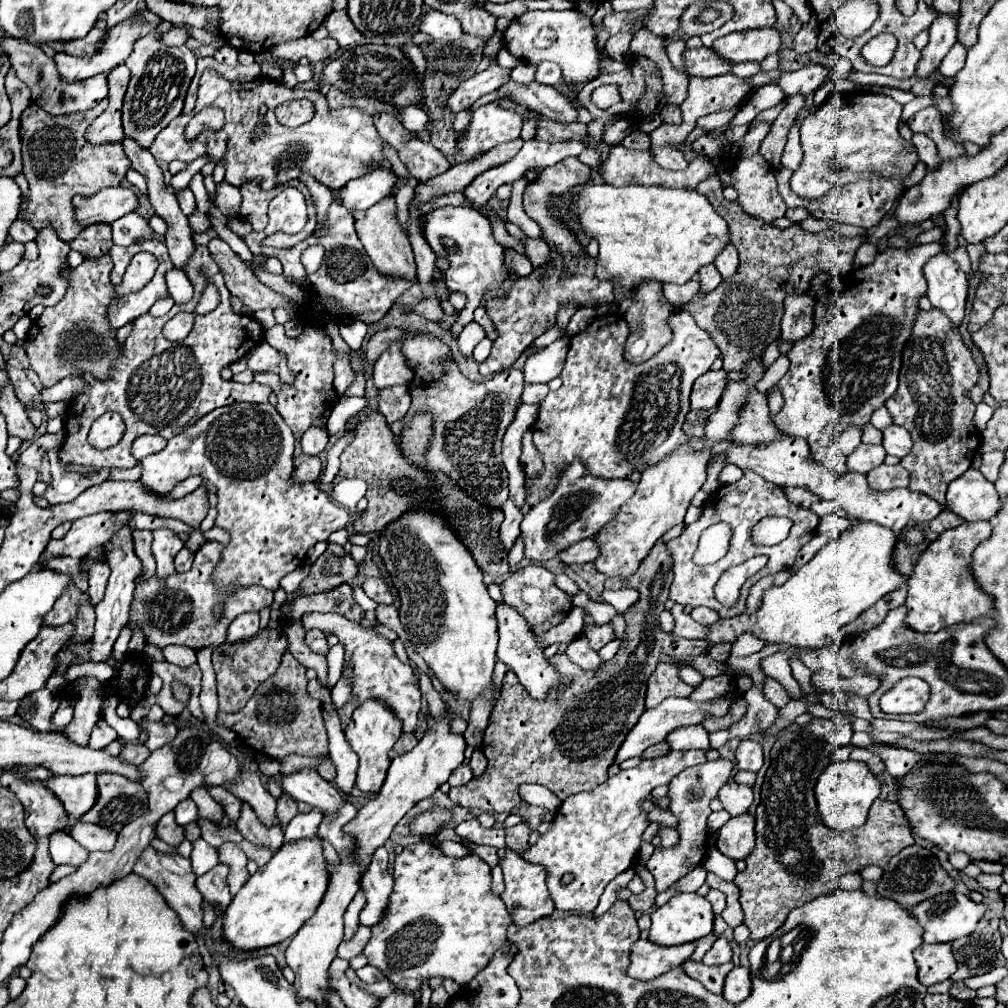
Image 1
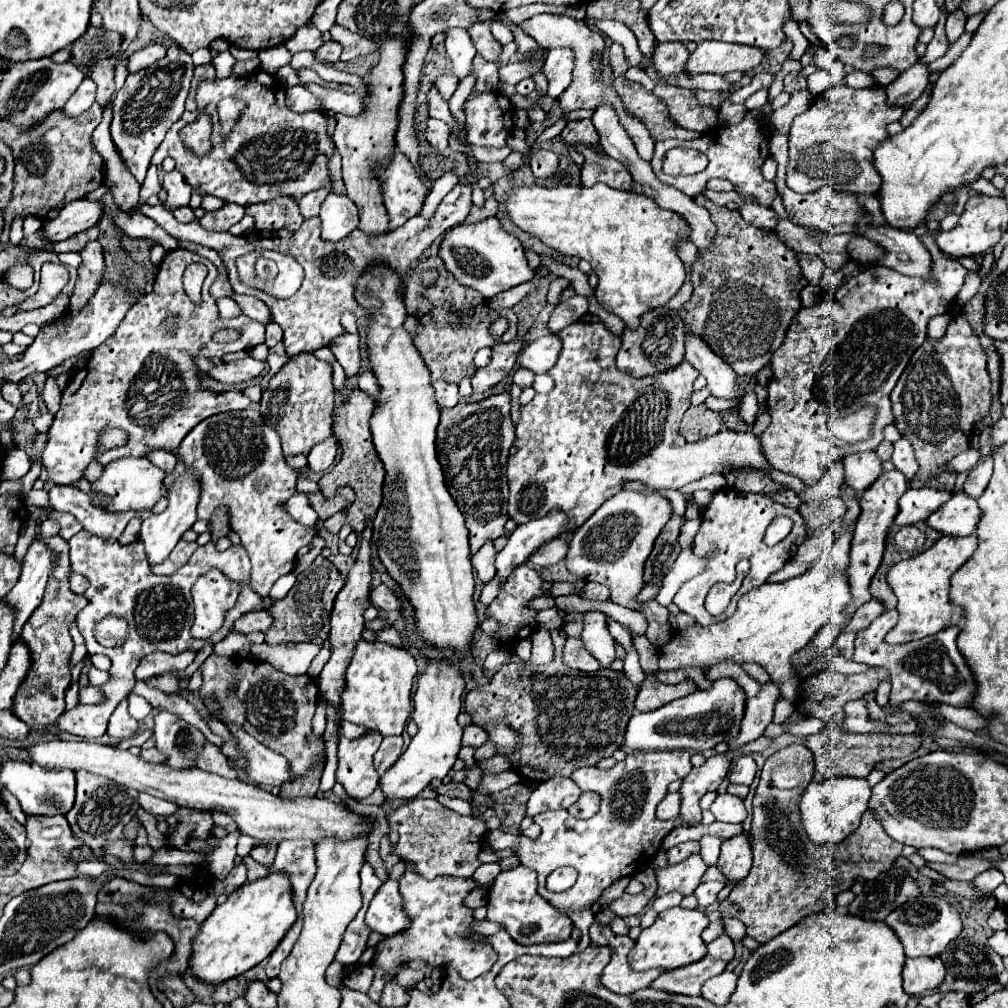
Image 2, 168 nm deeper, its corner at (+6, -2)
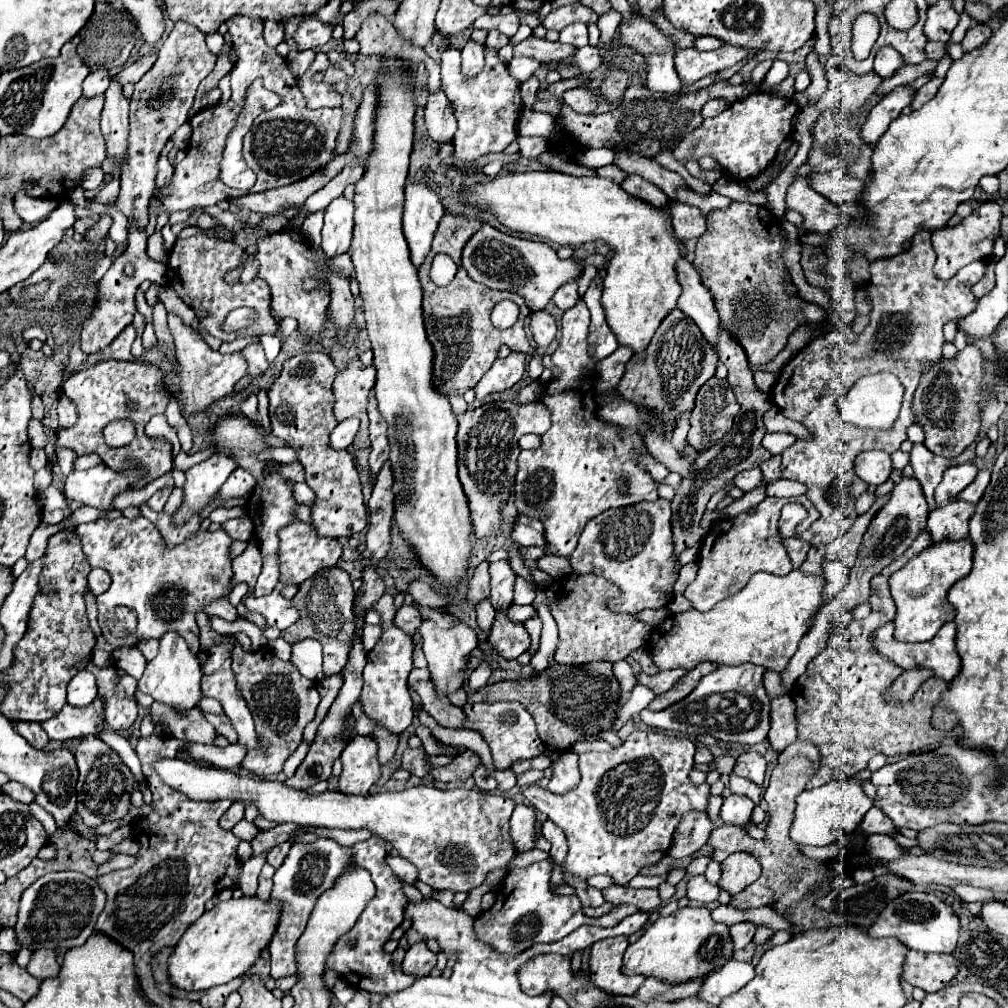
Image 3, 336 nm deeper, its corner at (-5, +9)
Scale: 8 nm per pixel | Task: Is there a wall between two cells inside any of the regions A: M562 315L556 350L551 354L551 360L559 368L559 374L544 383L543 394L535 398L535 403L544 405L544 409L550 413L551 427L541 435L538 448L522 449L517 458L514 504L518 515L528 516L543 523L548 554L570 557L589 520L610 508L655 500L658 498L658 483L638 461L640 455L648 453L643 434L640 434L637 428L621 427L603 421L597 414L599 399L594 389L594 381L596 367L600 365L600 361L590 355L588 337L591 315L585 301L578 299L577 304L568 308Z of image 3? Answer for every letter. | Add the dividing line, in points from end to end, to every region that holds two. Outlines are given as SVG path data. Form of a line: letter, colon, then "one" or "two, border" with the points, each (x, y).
A: one

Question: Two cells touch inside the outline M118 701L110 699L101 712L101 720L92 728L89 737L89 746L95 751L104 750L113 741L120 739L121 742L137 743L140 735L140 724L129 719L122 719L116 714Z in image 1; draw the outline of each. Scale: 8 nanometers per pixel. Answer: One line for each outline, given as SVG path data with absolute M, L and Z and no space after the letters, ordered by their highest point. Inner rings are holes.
M114 698L110 699L105 706L104 712L101 712L101 718L110 725L119 735L121 742L135 742L137 743L140 735L140 724L129 719L122 719L116 714L118 701Z
M103 719L92 728L92 732L89 737L89 746L95 751L104 750L105 747L111 745L113 741L119 739L118 733L107 725L107 722Z

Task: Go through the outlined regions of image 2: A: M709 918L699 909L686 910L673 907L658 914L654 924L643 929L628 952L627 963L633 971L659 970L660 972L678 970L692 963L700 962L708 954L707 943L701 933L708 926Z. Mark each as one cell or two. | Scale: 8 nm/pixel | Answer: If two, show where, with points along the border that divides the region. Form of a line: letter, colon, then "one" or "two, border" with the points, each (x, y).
A: one

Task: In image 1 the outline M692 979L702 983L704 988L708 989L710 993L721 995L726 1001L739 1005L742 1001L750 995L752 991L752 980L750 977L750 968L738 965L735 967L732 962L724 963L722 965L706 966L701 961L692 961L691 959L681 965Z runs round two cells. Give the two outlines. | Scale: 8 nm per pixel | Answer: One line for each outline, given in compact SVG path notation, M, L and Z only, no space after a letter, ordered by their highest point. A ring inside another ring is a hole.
M691 959L681 965L692 979L702 983L704 988L708 989L710 993L721 995L724 990L725 979L732 971L734 965L732 962L724 963L722 965L706 966L701 961L692 961Z
M738 965L733 967L728 973L725 982L724 990L721 997L726 1001L739 1005L750 995L752 991L752 980L750 977L750 968Z

